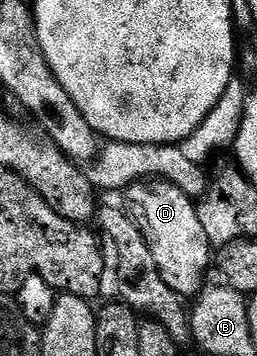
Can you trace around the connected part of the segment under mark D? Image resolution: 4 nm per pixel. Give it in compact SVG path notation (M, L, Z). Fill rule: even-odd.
M142 179L140 183L134 183L132 187L127 188L125 198L127 198L126 206L129 208L131 218L141 229L141 233L149 245L149 253L153 253L153 261L157 261L161 281L165 281L165 285L169 285L169 289L173 289L173 293L177 293L181 297L198 296L204 290L203 278L206 277L207 270L210 267L212 270L213 267L213 255L211 259L213 245L199 220L196 200L181 193L181 189L177 189L177 185L164 179Z

